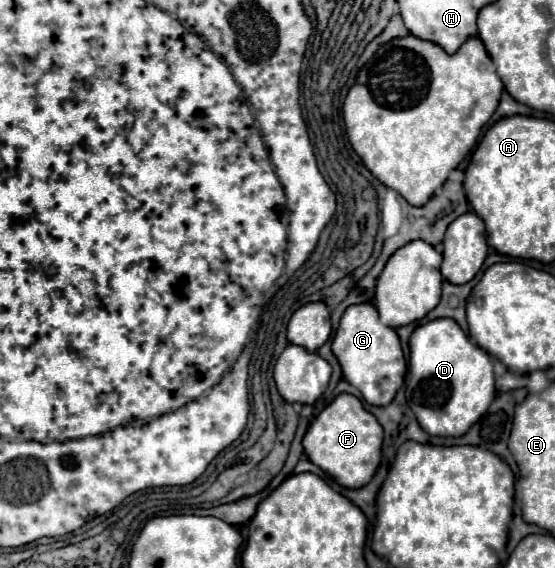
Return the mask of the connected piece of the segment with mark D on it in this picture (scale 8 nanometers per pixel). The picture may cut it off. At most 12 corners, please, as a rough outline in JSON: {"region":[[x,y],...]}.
{"region":[[450,318],[410,336],[406,400],[458,438],[496,396],[492,358]]}

